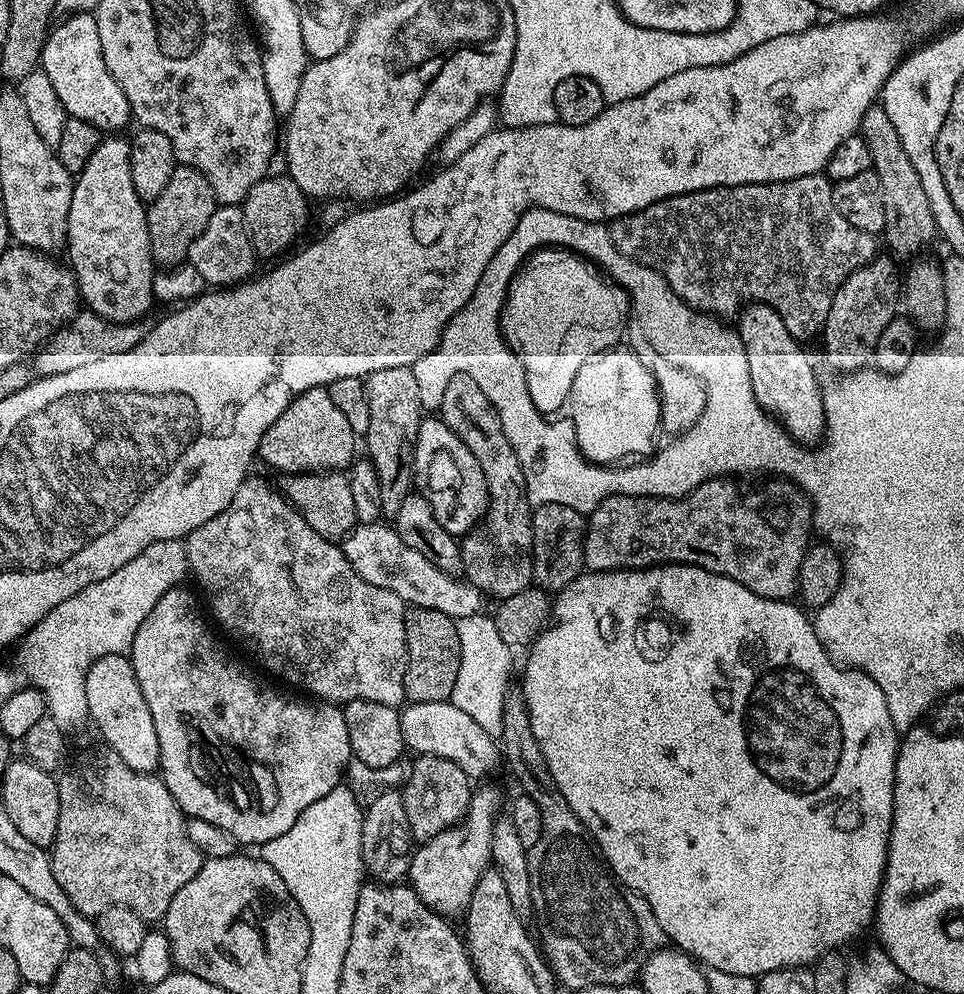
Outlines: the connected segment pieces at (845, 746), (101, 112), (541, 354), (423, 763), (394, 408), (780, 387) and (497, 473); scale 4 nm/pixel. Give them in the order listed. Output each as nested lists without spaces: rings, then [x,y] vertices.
[[[662,564],[662,565],[659,565],[659,566],[657,566],[657,567],[654,567],[654,568],[630,568],[630,569],[627,569],[627,570],[621,570],[621,571],[618,571],[618,572],[594,572],[594,571],[591,571],[591,570],[588,570],[588,571],[585,571],[585,572],[584,572],[584,573],[583,573],[583,574],[581,574],[581,576],[579,576],[579,578],[578,578],[578,579],[577,579],[577,580],[575,580],[575,582],[574,582],[574,583],[572,583],[572,584],[569,584],[569,585],[568,585],[568,587],[567,587],[567,588],[565,588],[565,589],[564,589],[564,591],[563,591],[563,592],[561,592],[561,593],[559,593],[559,595],[557,595],[557,596],[556,596],[556,597],[555,597],[555,600],[554,600],[554,620],[555,620],[555,622],[556,622],[556,620],[557,620],[557,624],[556,624],[556,625],[554,625],[554,626],[553,626],[553,624],[552,624],[552,625],[551,625],[551,626],[548,626],[548,627],[545,627],[545,628],[544,628],[544,630],[543,630],[543,632],[542,632],[542,633],[540,633],[540,635],[539,635],[539,636],[538,636],[538,637],[536,637],[536,641],[535,641],[535,643],[534,643],[534,644],[532,644],[532,645],[531,645],[531,648],[530,648],[530,651],[529,651],[529,652],[528,652],[528,653],[530,653],[530,652],[532,652],[532,653],[530,653],[530,654],[529,654],[529,656],[528,656],[528,665],[526,665],[526,666],[525,666],[525,668],[524,668],[524,700],[525,700],[525,702],[526,702],[526,703],[528,703],[528,705],[526,705],[526,711],[527,711],[527,714],[528,714],[528,717],[529,717],[529,718],[530,718],[530,722],[531,722],[531,723],[532,723],[532,729],[533,729],[533,730],[534,730],[534,738],[535,738],[535,739],[536,739],[536,741],[537,741],[537,742],[538,742],[538,746],[539,746],[539,747],[540,747],[540,749],[541,749],[541,750],[542,750],[542,754],[543,754],[543,755],[544,755],[544,757],[545,757],[545,758],[546,758],[546,766],[547,766],[547,767],[548,767],[548,772],[549,772],[549,773],[550,773],[550,774],[551,774],[551,776],[552,776],[552,777],[553,777],[553,778],[554,778],[554,782],[555,782],[555,783],[556,783],[556,785],[557,785],[557,786],[558,786],[558,790],[559,790],[559,791],[560,791],[560,793],[562,793],[562,794],[563,794],[563,796],[564,796],[564,797],[565,797],[565,798],[566,798],[566,802],[567,802],[567,803],[568,803],[568,805],[569,805],[569,806],[570,806],[570,810],[574,810],[574,814],[575,814],[575,815],[576,815],[576,817],[577,817],[577,818],[579,818],[579,819],[580,819],[580,820],[581,820],[581,822],[583,822],[583,824],[584,824],[584,826],[585,826],[585,828],[587,828],[587,830],[588,830],[588,835],[589,835],[589,836],[591,836],[591,837],[592,837],[592,839],[593,839],[593,841],[594,841],[594,843],[595,843],[595,845],[596,845],[596,847],[597,847],[597,849],[598,849],[598,851],[599,851],[599,853],[600,853],[600,855],[601,855],[601,856],[603,856],[603,857],[604,857],[604,863],[605,863],[605,864],[607,864],[607,865],[608,865],[608,867],[609,867],[609,868],[611,868],[611,870],[612,870],[612,875],[613,875],[613,876],[615,876],[615,877],[616,877],[616,879],[617,879],[617,880],[619,880],[619,881],[620,881],[620,883],[621,883],[621,884],[623,884],[623,885],[624,885],[624,887],[625,887],[625,888],[627,888],[627,889],[628,889],[628,891],[630,891],[630,892],[635,892],[635,893],[636,893],[636,895],[637,895],[637,896],[641,896],[641,897],[642,897],[642,899],[643,899],[643,900],[644,900],[644,901],[645,901],[645,902],[646,902],[646,903],[647,903],[647,904],[648,904],[648,905],[649,905],[649,906],[650,906],[650,910],[651,910],[651,911],[652,911],[652,913],[653,913],[653,914],[654,914],[654,918],[658,918],[658,926],[662,926],[662,930],[663,930],[663,931],[664,931],[664,934],[665,934],[665,937],[667,937],[667,939],[668,939],[668,940],[669,940],[669,941],[671,941],[671,943],[672,943],[672,944],[673,944],[673,945],[675,945],[675,947],[676,947],[676,948],[677,948],[677,949],[679,949],[679,951],[681,951],[681,952],[684,952],[684,953],[685,953],[685,954],[686,954],[686,955],[688,955],[688,956],[691,956],[691,957],[692,957],[692,959],[693,959],[693,960],[695,960],[695,961],[697,961],[697,962],[699,962],[699,963],[700,963],[700,964],[701,964],[701,965],[703,965],[703,967],[704,967],[704,968],[713,968],[713,969],[714,969],[714,970],[726,970],[726,974],[734,974],[734,975],[735,975],[735,976],[751,976],[751,977],[753,977],[753,978],[759,978],[759,977],[761,977],[761,976],[764,976],[764,975],[765,975],[765,974],[766,974],[766,973],[767,973],[767,972],[770,972],[770,971],[777,971],[777,970],[778,970],[778,969],[780,969],[780,968],[799,968],[799,967],[801,967],[801,966],[808,966],[808,965],[811,965],[811,964],[812,964],[812,963],[813,963],[813,962],[815,962],[815,961],[817,961],[817,960],[819,960],[819,959],[820,959],[820,957],[821,957],[821,956],[823,956],[823,955],[824,955],[824,953],[826,953],[826,952],[830,952],[830,951],[833,951],[833,950],[840,950],[840,949],[843,949],[843,947],[842,947],[842,946],[843,946],[843,944],[848,944],[848,943],[850,943],[850,942],[851,942],[851,940],[852,940],[852,939],[854,939],[854,938],[855,938],[855,936],[856,936],[856,935],[858,935],[858,934],[859,934],[859,932],[860,932],[860,931],[862,931],[862,930],[863,930],[863,928],[864,928],[864,927],[866,927],[866,926],[867,926],[867,924],[868,924],[868,927],[869,927],[869,925],[871,925],[871,924],[872,924],[872,923],[873,923],[873,920],[874,920],[874,917],[875,917],[875,914],[876,914],[876,899],[878,899],[878,897],[879,897],[879,896],[880,896],[880,883],[882,883],[882,882],[883,882],[883,881],[884,881],[884,867],[885,867],[885,866],[886,866],[886,862],[887,862],[887,861],[888,861],[888,839],[889,839],[889,838],[890,838],[890,830],[891,830],[891,829],[892,829],[892,807],[893,807],[893,806],[894,806],[894,782],[895,782],[895,781],[896,781],[896,753],[897,753],[897,751],[898,751],[898,733],[897,733],[897,730],[896,730],[896,727],[895,727],[895,726],[894,726],[894,722],[893,722],[893,721],[892,721],[892,719],[891,719],[891,718],[890,718],[890,710],[889,710],[889,709],[888,709],[888,707],[887,707],[887,706],[886,706],[886,694],[882,694],[882,690],[881,690],[881,689],[880,689],[880,687],[879,687],[879,686],[878,686],[878,682],[874,682],[874,678],[870,678],[870,677],[869,677],[869,676],[868,676],[868,675],[866,675],[866,674],[865,674],[865,673],[864,673],[864,672],[862,672],[862,671],[860,671],[860,669],[859,669],[859,668],[850,668],[850,667],[844,667],[844,666],[841,666],[841,665],[840,665],[840,664],[839,664],[839,663],[837,663],[837,661],[835,661],[835,660],[833,660],[833,659],[832,659],[832,656],[831,656],[831,655],[830,655],[830,654],[829,654],[829,653],[828,653],[828,651],[826,651],[826,650],[825,650],[825,649],[824,649],[824,647],[823,647],[823,646],[822,646],[822,642],[821,642],[821,641],[820,641],[820,639],[819,639],[819,638],[818,638],[818,634],[817,634],[817,633],[816,633],[816,625],[815,625],[815,623],[813,623],[813,621],[812,621],[812,620],[811,620],[811,619],[810,619],[810,616],[809,616],[809,613],[808,613],[808,612],[807,612],[807,611],[805,611],[805,609],[804,609],[804,608],[803,608],[803,607],[800,607],[800,606],[797,606],[797,608],[795,608],[795,606],[794,606],[794,605],[795,605],[795,603],[792,603],[792,602],[789,602],[789,601],[786,601],[786,600],[771,600],[771,599],[770,599],[770,598],[762,598],[762,597],[761,597],[761,596],[759,596],[759,595],[758,595],[758,594],[754,594],[754,590],[746,590],[746,586],[742,586],[742,582],[734,582],[734,578],[730,578],[730,577],[729,577],[729,576],[723,576],[723,575],[722,575],[722,574],[714,574],[714,573],[713,573],[713,572],[711,572],[711,571],[710,571],[710,570],[706,570],[706,569],[705,569],[705,568],[703,568],[703,567],[702,567],[702,566],[698,566],[698,565],[697,565],[697,564]]]
[[[92,12],[65,15],[60,25],[49,31],[40,52],[39,67],[50,78],[62,106],[74,120],[85,120],[108,134],[116,134],[133,119],[130,102],[122,94],[122,86],[114,82],[114,74],[102,58],[102,42],[98,42],[98,22]]]
[[[555,246],[533,252],[520,265],[508,284],[508,297],[504,300],[504,311],[500,313],[500,330],[504,340],[520,357],[526,370],[526,382],[530,386],[530,398],[534,398],[534,406],[546,416],[565,407],[571,394],[571,384],[583,364],[592,356],[617,347],[627,324],[630,324],[628,293],[619,284],[601,275],[595,264],[575,252]]]
[[[421,755],[408,776],[408,785],[402,788],[406,818],[410,822],[412,839],[423,842],[434,838],[438,830],[459,824],[468,812],[468,801],[473,789],[468,788],[470,778],[454,762],[437,756]]]
[[[411,368],[378,370],[363,377],[366,400],[370,402],[370,430],[366,437],[367,454],[377,470],[381,486],[381,510],[383,515],[394,518],[402,510],[409,492],[414,488],[412,458],[416,454],[416,439],[420,421],[426,409],[418,394],[418,385]]]
[[[749,303],[739,313],[738,335],[744,344],[746,362],[750,362],[750,376],[759,403],[784,425],[788,435],[797,442],[807,436],[824,435],[824,393],[822,380],[812,369],[812,360],[803,352],[801,341],[786,330],[786,322],[768,304]]]
[[[458,374],[454,378],[450,378],[450,382],[444,387],[444,397],[438,409],[439,419],[444,421],[446,426],[450,426],[450,430],[454,430],[458,434],[458,438],[462,438],[462,442],[466,442],[466,446],[470,450],[470,454],[474,454],[474,458],[478,458],[478,466],[482,466],[482,474],[486,478],[486,486],[488,487],[488,512],[484,515],[482,523],[475,530],[463,537],[460,553],[462,554],[462,562],[464,563],[463,575],[466,580],[471,583],[478,591],[483,593],[485,597],[498,596],[497,598],[505,598],[510,595],[516,595],[523,592],[525,588],[533,583],[532,579],[532,518],[530,515],[530,505],[528,502],[528,491],[524,489],[524,471],[520,468],[518,462],[518,454],[514,454],[514,446],[510,446],[510,438],[506,438],[506,434],[502,430],[502,422],[498,418],[498,414],[494,410],[494,406],[490,402],[490,398],[486,398],[486,394],[482,394],[478,382],[474,382],[474,378],[470,378],[466,374]]]

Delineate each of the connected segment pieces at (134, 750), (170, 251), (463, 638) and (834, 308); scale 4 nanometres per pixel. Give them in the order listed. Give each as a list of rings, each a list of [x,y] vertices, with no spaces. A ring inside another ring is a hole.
[[[110,654],[92,661],[87,670],[88,714],[104,739],[101,741],[112,748],[130,770],[155,773],[160,766],[158,730],[154,728],[154,718],[150,718],[150,706],[146,706],[146,698],[142,698],[131,659],[127,655]]]
[[[177,166],[170,182],[166,182],[166,190],[147,205],[153,261],[164,268],[175,268],[185,263],[194,238],[206,230],[206,222],[210,222],[210,214],[214,214],[217,206],[214,190],[204,175],[193,168]]]
[[[479,614],[456,620],[456,629],[460,639],[460,665],[458,682],[452,691],[451,703],[465,714],[470,714],[486,734],[499,737],[502,730],[502,718],[506,711],[504,703],[508,700],[508,679],[512,676],[513,649],[498,634],[493,617]]]
[[[874,259],[842,282],[822,325],[824,344],[830,351],[847,350],[844,336],[869,336],[873,341],[882,338],[882,330],[886,330],[886,326],[890,326],[890,322],[897,316],[896,299],[899,301],[902,296],[902,280],[900,276],[895,276],[897,261],[892,260]]]

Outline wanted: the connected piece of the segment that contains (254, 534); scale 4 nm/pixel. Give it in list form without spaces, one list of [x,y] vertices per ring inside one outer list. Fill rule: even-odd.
[[[256,474],[249,475],[248,479],[242,482],[242,486],[238,486],[238,494],[230,498],[230,506],[226,506],[226,510],[210,518],[210,522],[202,522],[198,530],[194,530],[186,537],[188,567],[191,575],[193,577],[196,575],[197,582],[209,592],[208,604],[212,607],[213,616],[211,619],[213,621],[216,619],[234,639],[240,640],[241,646],[265,668],[263,669],[265,673],[273,672],[274,675],[281,676],[286,683],[301,688],[304,691],[301,693],[311,694],[321,701],[335,702],[340,706],[347,704],[349,700],[382,702],[391,708],[403,705],[406,700],[404,679],[408,669],[408,643],[404,629],[405,602],[390,590],[380,589],[364,581],[347,560],[343,547],[339,543],[327,540],[322,534],[318,534],[318,530],[314,530],[310,522],[302,518],[299,510],[273,485],[272,488],[262,477]]]

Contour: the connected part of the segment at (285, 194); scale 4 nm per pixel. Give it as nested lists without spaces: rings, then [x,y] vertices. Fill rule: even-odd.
[[[269,174],[254,186],[250,186],[250,194],[246,194],[242,207],[250,242],[257,257],[276,255],[279,257],[289,251],[287,248],[303,234],[304,227],[308,224],[308,204],[309,197],[304,195],[304,191],[287,174],[281,176]]]

